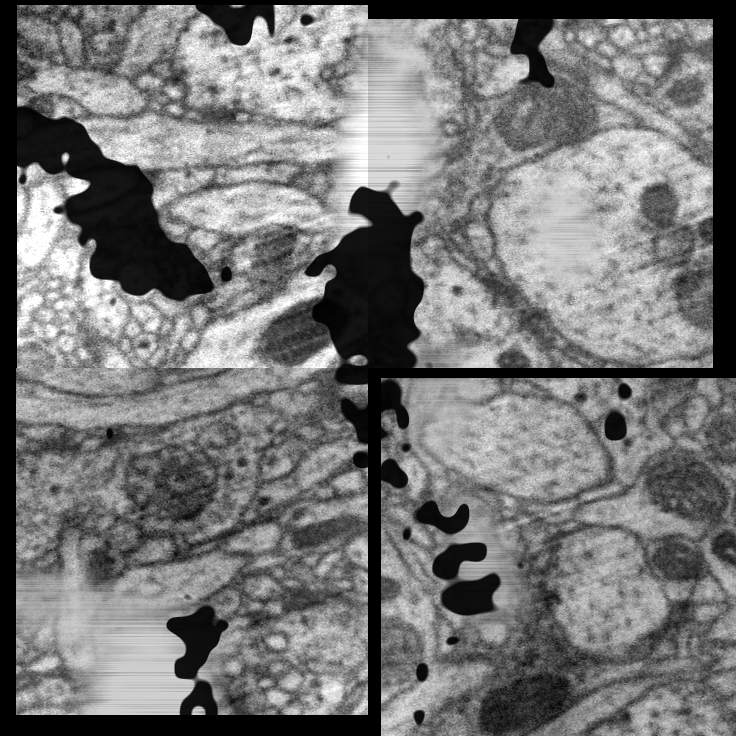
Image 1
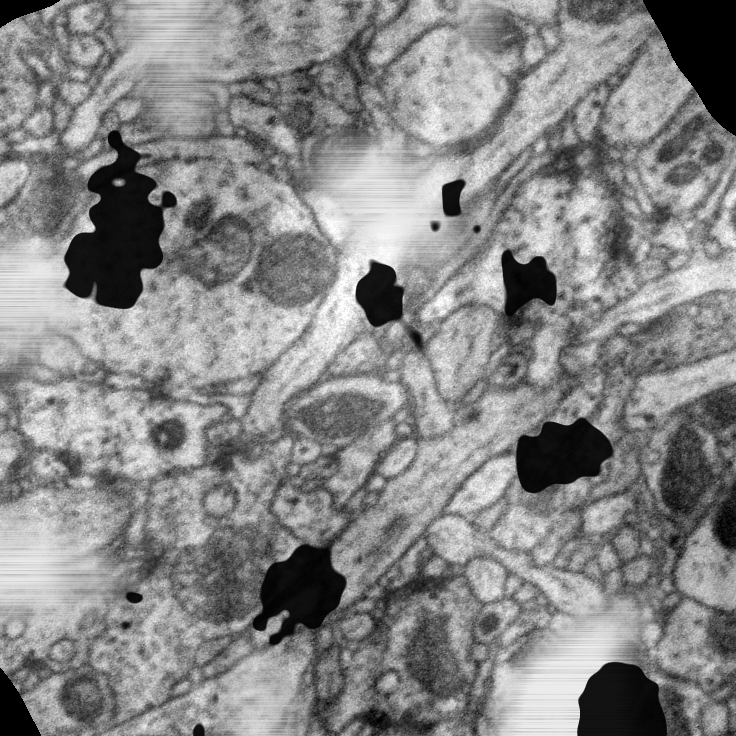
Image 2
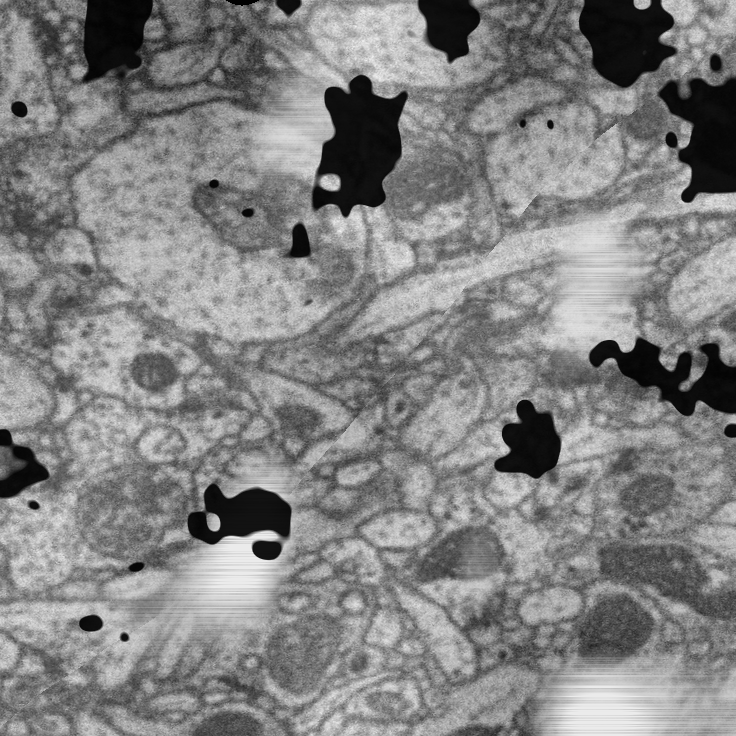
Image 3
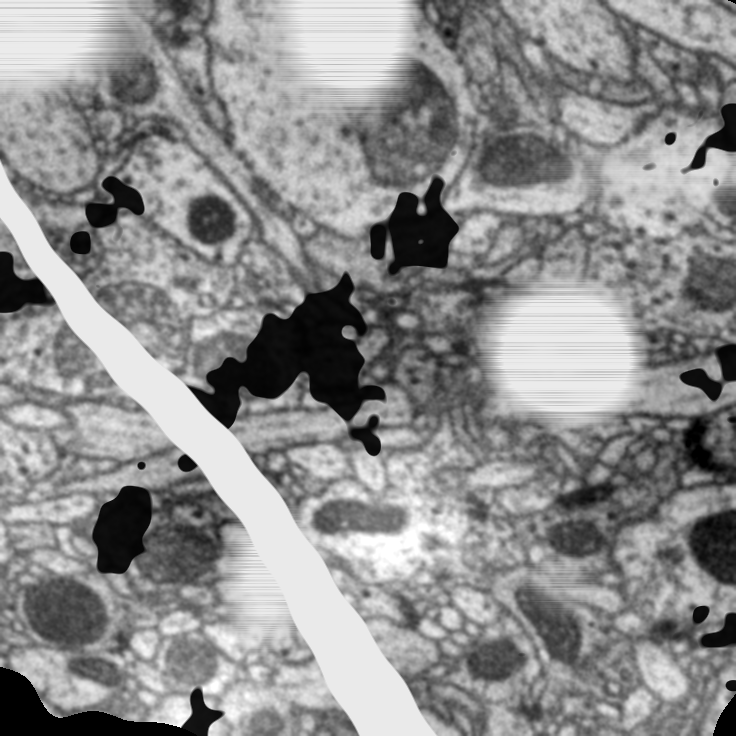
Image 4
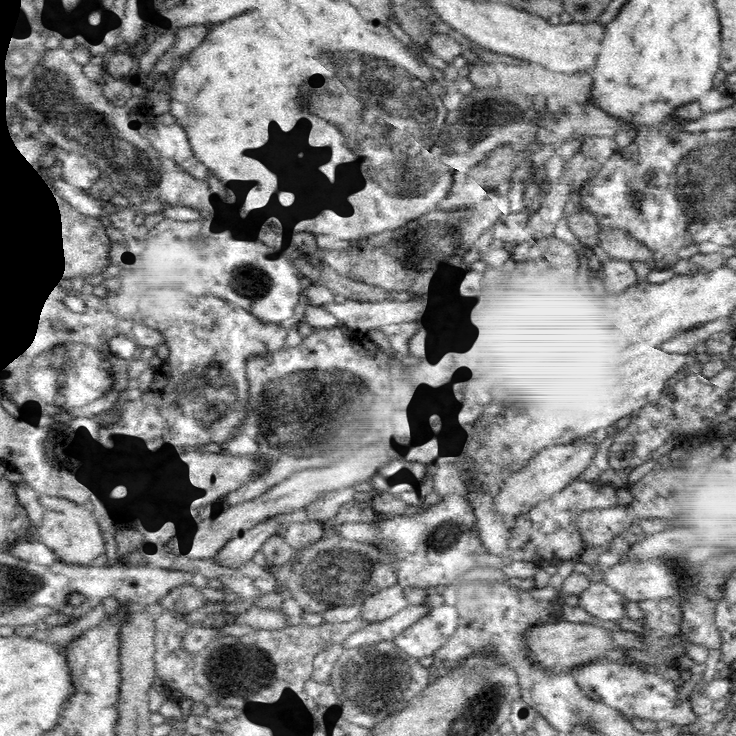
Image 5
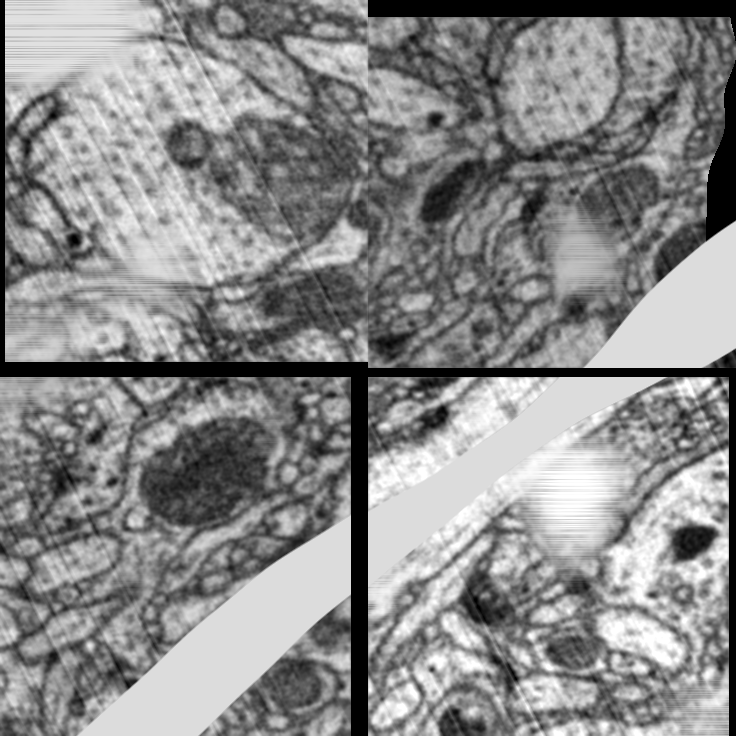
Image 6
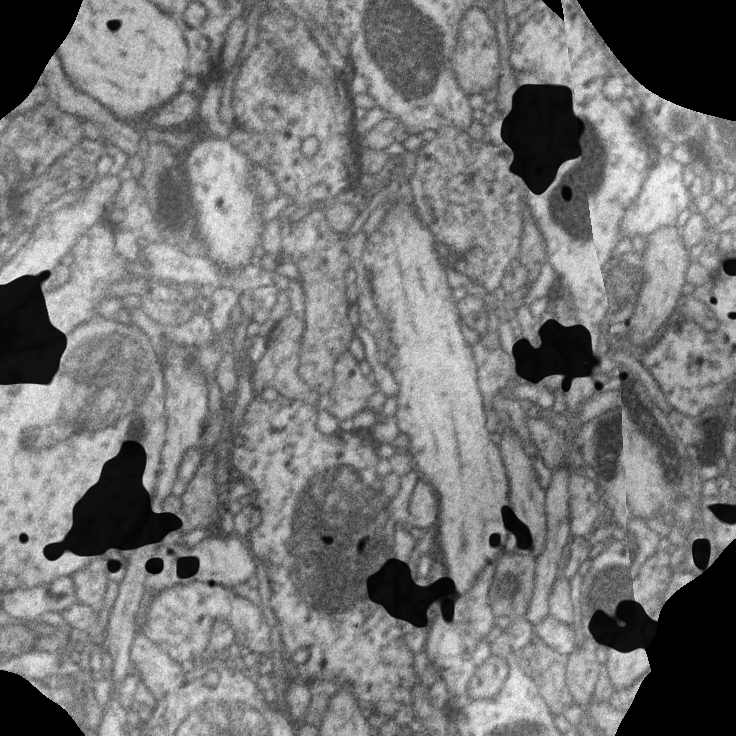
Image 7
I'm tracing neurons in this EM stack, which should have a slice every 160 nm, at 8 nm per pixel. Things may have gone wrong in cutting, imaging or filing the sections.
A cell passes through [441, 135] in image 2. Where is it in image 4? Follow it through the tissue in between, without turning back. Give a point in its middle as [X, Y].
[655, 189]

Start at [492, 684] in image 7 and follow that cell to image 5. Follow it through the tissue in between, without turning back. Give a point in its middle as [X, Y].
[309, 406]

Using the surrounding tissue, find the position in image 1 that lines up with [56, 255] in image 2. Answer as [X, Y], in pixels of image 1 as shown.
[513, 159]

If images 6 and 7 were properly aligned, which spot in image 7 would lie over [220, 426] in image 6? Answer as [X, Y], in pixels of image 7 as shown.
[305, 513]

